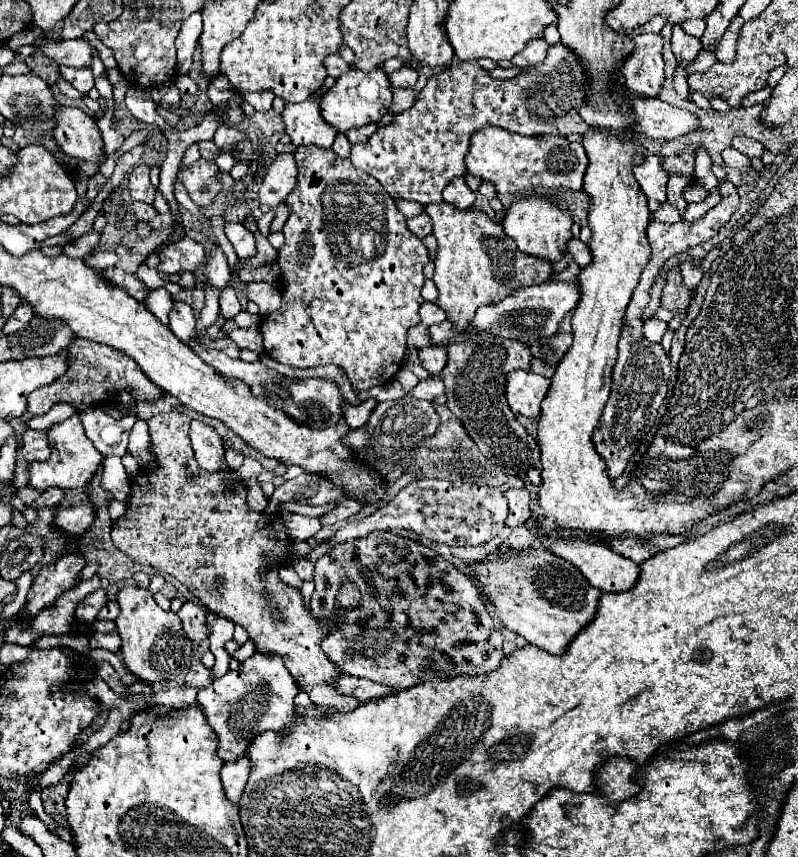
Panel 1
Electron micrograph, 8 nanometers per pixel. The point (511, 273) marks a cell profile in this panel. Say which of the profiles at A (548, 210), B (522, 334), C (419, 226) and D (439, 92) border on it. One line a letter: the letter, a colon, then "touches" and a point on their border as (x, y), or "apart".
A: touches (520, 249)
B: touches (502, 299)
C: touches (430, 220)
D: touches (433, 203)

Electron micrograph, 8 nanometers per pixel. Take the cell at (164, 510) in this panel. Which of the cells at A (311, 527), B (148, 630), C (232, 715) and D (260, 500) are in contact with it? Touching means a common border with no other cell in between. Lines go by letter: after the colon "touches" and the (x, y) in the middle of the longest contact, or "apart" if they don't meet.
A: touches (284, 528)
B: apart
C: touches (283, 664)
D: touches (247, 502)

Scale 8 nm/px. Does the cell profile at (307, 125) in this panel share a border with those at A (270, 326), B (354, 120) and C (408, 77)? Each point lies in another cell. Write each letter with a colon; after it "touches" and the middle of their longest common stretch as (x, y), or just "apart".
A: touches (314, 145)
B: touches (323, 118)
C: apart

